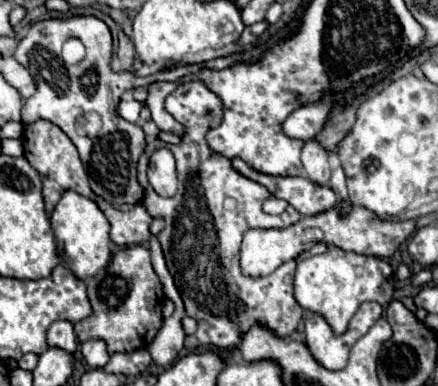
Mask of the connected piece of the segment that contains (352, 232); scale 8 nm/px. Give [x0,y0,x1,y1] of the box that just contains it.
[240,204,416,276]

